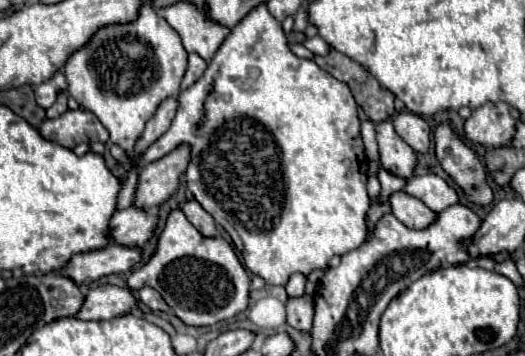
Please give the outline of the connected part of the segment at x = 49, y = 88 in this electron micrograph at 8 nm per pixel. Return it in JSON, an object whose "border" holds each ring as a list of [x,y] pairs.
{"border":[[[56,72],[50,80],[42,82],[38,88],[36,88],[36,102],[42,106],[42,108],[50,108],[54,102],[56,102],[56,96],[60,92],[64,92],[68,88],[66,84],[66,78],[62,72]]]}

